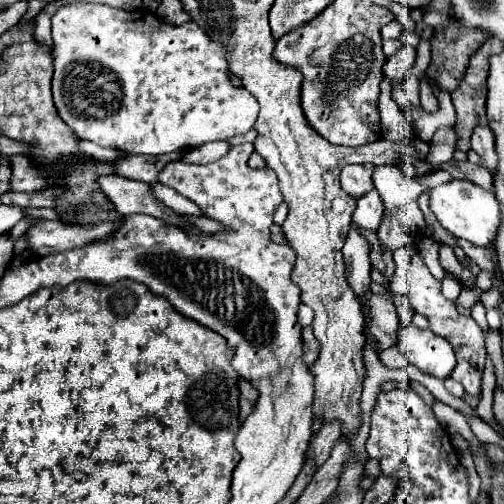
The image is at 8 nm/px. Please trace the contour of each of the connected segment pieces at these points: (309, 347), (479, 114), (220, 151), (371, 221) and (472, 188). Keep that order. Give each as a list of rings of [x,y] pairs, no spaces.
[[[311,327],[303,329],[303,351],[305,351],[305,363],[313,365],[319,355],[319,343],[317,343]]]
[[[487,39],[473,55],[467,67],[467,75],[463,83],[453,91],[451,99],[457,111],[455,133],[459,135],[461,151],[469,151],[469,137],[473,127],[487,125],[485,117],[485,99],[487,99],[487,77],[489,77],[489,57],[503,51],[503,43],[499,39]]]
[[[215,141],[215,143],[207,143],[201,145],[193,151],[187,151],[181,161],[183,163],[195,163],[195,165],[203,165],[203,163],[213,163],[217,157],[223,157],[229,151],[229,143],[227,141]]]
[[[375,189],[367,191],[361,199],[357,199],[357,209],[353,213],[353,223],[361,225],[365,229],[377,231],[377,227],[381,223],[381,217],[383,217],[383,201],[381,201],[381,197]]]
[[[451,179],[449,183],[431,189],[429,209],[449,233],[453,233],[459,239],[471,241],[473,245],[485,245],[485,247],[491,245],[501,225],[501,211],[499,211],[499,201],[495,193],[463,179]]]

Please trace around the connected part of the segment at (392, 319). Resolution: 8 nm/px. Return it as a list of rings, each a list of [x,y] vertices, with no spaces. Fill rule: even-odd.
[[[371,289],[367,291],[367,305],[371,311],[369,335],[375,341],[375,351],[389,349],[397,343],[399,315],[393,305],[391,295],[375,295]]]

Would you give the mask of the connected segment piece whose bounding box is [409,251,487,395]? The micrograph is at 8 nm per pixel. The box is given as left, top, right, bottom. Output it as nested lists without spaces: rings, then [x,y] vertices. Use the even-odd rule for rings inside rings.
[[[413,251],[413,259],[411,259],[411,267],[409,267],[409,287],[411,287],[409,301],[411,301],[411,307],[415,309],[415,313],[425,315],[429,319],[431,331],[445,337],[455,351],[457,367],[453,369],[451,379],[459,381],[469,395],[479,395],[481,393],[481,377],[483,377],[483,369],[485,369],[485,357],[487,357],[485,341],[483,341],[483,333],[481,333],[479,325],[473,321],[473,317],[459,317],[455,303],[443,297],[441,283],[433,279],[433,275],[425,267],[419,251]]]

